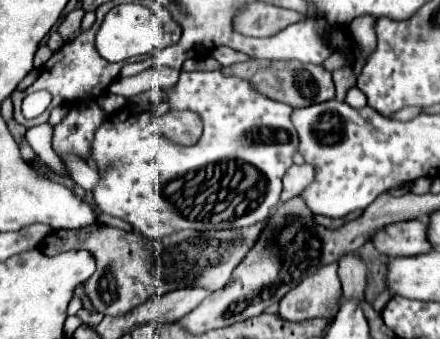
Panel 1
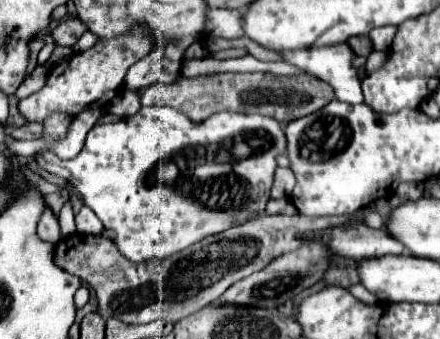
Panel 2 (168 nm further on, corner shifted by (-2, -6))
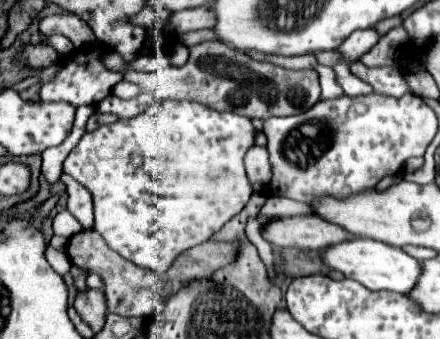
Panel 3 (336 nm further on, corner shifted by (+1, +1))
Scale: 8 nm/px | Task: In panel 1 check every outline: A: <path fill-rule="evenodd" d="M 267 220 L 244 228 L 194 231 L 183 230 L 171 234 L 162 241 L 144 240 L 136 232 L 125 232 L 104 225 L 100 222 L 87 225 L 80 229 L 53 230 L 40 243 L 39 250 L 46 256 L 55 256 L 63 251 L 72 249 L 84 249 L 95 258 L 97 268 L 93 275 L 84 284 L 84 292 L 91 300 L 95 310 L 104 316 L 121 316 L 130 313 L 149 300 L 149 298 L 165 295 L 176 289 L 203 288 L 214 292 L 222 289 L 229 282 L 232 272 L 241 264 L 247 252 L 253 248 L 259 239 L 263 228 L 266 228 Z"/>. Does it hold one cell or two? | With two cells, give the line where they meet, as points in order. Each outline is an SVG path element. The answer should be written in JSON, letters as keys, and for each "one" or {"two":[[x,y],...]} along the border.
{"A":"one"}

